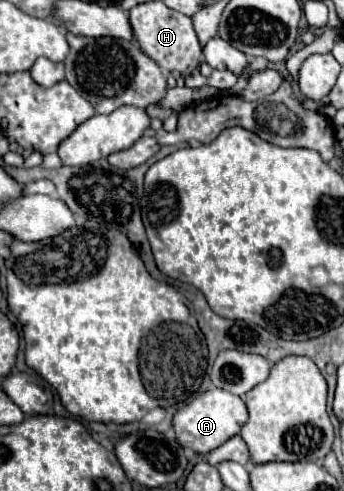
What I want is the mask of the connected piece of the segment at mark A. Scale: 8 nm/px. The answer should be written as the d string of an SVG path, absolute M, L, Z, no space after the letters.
M215 388L215 390L207 390L199 396L195 396L187 406L183 406L175 414L173 426L175 426L177 440L181 446L193 448L199 454L209 454L211 450L219 448L223 442L227 442L231 436L239 434L239 430L247 422L247 418L249 418L247 406L239 396L229 394L227 390Z

